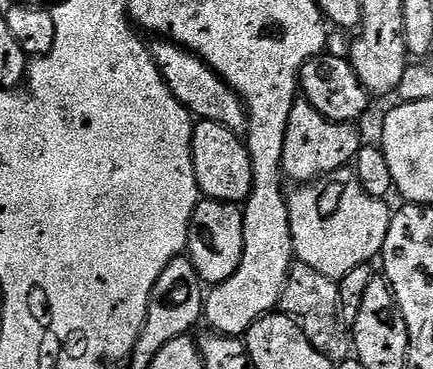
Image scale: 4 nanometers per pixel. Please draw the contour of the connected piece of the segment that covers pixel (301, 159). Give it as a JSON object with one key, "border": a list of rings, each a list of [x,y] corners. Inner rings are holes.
{"border":[[[296,100],[287,116],[287,134],[285,135],[285,151],[283,152],[283,172],[295,183],[304,179],[318,179],[326,173],[348,168],[359,154],[361,140],[354,124],[342,125],[336,121],[325,119],[321,111],[317,111],[307,101]]]}

